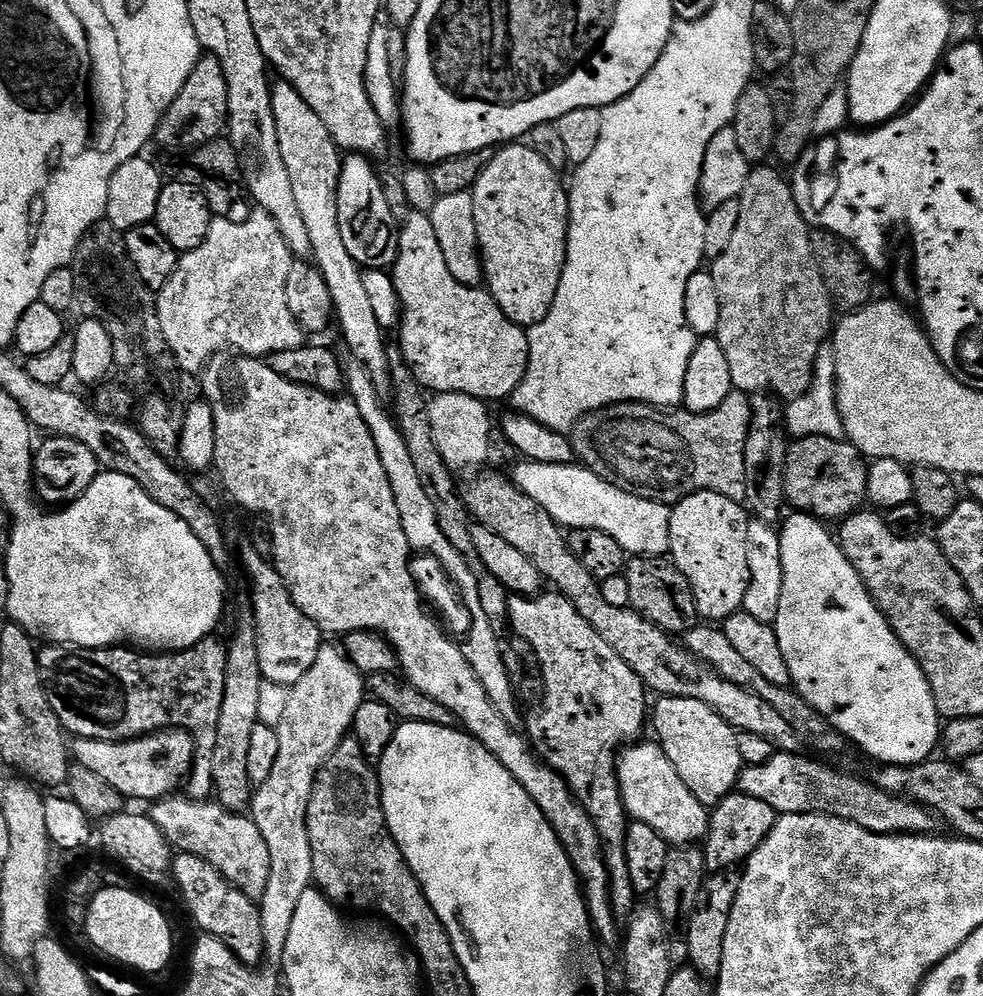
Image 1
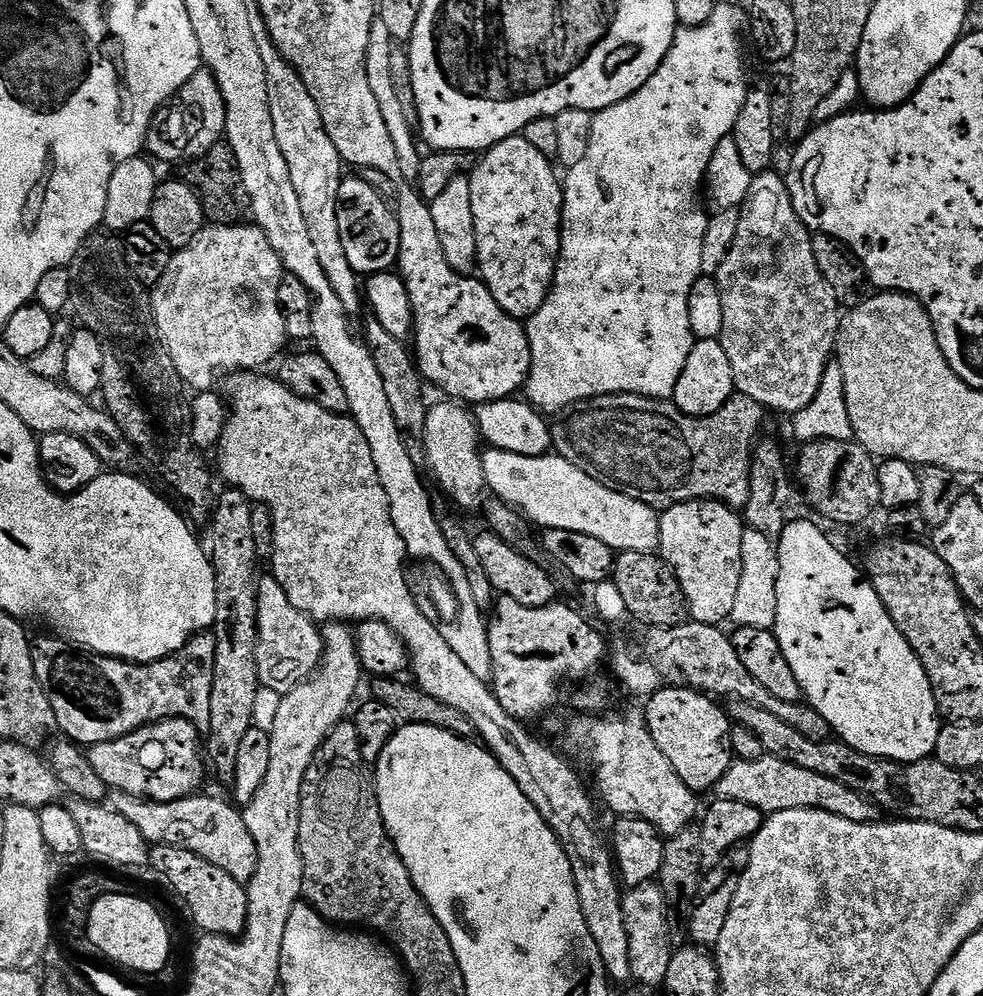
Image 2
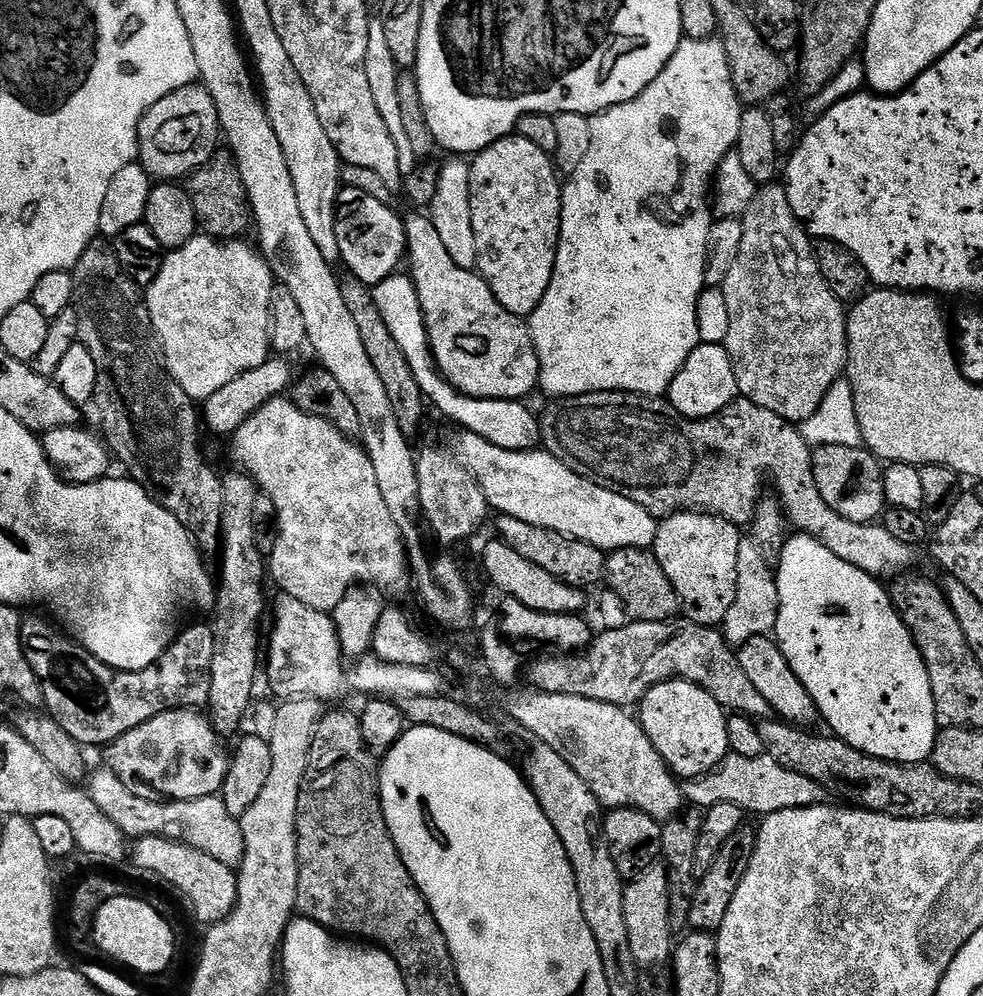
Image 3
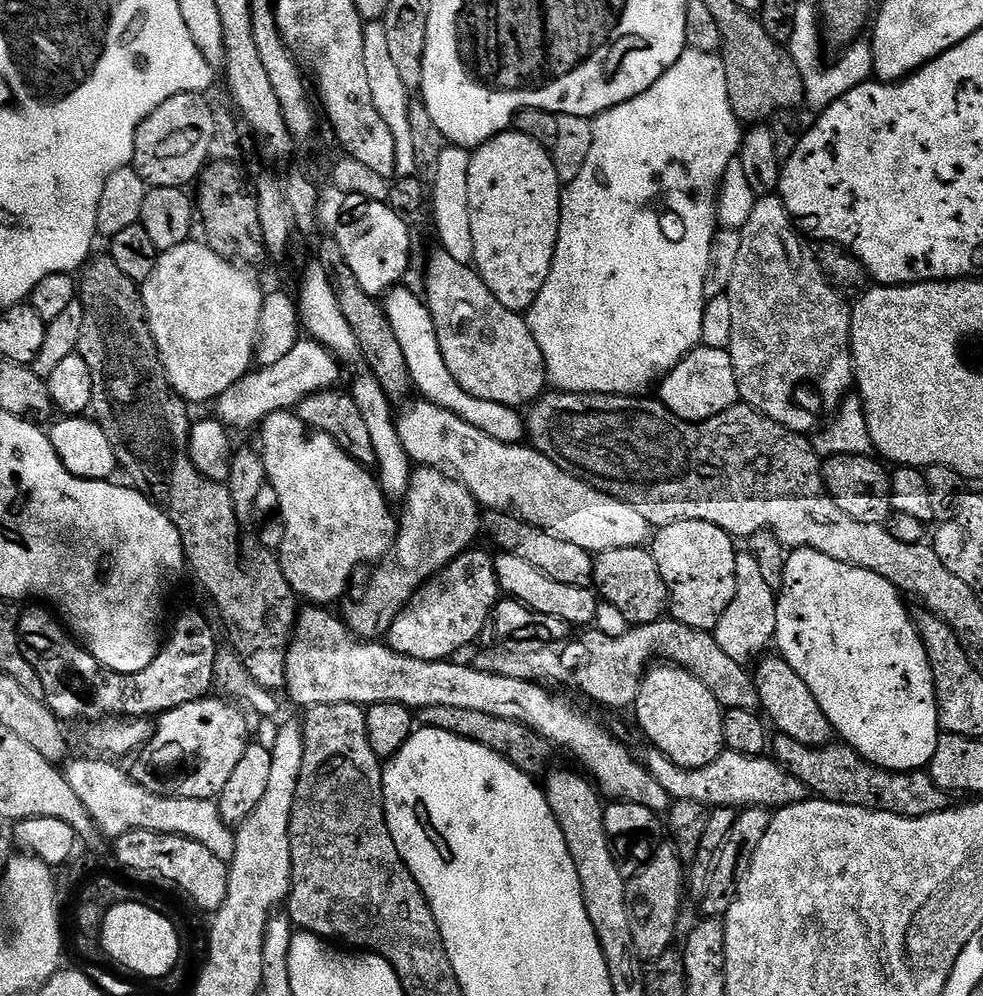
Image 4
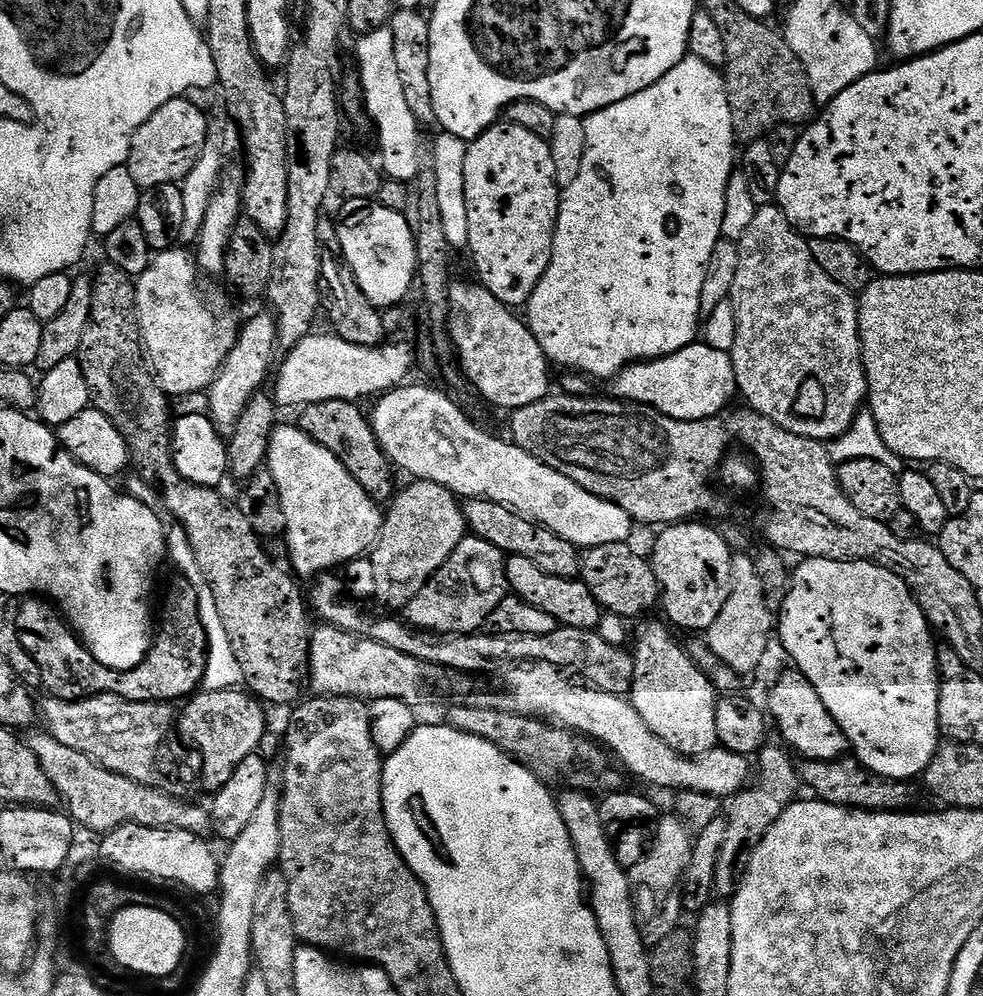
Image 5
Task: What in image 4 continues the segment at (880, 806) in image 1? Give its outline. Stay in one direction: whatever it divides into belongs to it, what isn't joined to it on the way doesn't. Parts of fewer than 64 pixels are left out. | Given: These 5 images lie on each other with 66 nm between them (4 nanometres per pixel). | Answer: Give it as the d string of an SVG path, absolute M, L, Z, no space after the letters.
M649 747L647 751L648 753L642 756L642 763L650 770L650 774L654 774L654 778L658 778L658 782L662 785L662 790L666 790L666 794L672 800L707 804L709 809L735 808L739 810L741 808L766 808L769 810L779 810L786 806L801 804L802 801L809 799L810 796L805 784L798 782L798 778L794 778L794 774L787 772L783 766L776 763L775 759L769 758L767 755L747 756L746 754L738 754L737 752L726 750L721 756L714 758L714 762L710 762L710 766L683 768L674 762L670 762L670 758L666 758L666 754L662 754L654 747Z

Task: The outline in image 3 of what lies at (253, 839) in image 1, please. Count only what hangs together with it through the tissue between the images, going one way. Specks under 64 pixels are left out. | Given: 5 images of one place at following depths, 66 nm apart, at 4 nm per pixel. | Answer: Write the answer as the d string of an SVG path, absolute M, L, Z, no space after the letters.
M107 770L96 772L86 784L86 791L93 802L114 822L125 837L139 838L141 836L164 836L167 840L177 840L186 846L194 846L194 850L202 850L202 854L210 854L217 862L239 869L244 858L246 842L242 834L240 821L230 810L226 810L226 802L222 802L219 795L193 800L170 800L161 802L156 798L139 796L131 792L118 778L118 774Z

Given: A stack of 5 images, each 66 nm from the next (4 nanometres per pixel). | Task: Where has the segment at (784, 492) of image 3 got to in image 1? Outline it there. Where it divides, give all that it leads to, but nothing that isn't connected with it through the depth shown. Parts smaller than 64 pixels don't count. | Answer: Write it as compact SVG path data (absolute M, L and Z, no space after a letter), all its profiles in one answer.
M733 390L725 401L708 413L692 413L687 410L665 410L654 408L651 404L612 404L609 408L599 408L596 412L586 414L572 427L570 439L572 449L576 451L576 460L583 467L590 469L598 478L609 480L614 486L626 490L635 496L641 496L647 500L656 500L659 504L673 505L678 503L683 496L689 496L695 492L713 492L714 494L726 494L726 498L743 501L746 494L746 434L752 417L752 401L749 393Z

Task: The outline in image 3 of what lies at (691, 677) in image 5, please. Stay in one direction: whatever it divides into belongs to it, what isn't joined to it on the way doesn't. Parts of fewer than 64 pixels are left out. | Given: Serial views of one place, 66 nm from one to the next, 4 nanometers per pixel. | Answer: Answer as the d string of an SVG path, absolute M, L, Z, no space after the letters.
M674 679L654 686L639 702L638 719L654 750L658 750L672 775L681 781L705 776L730 754L726 738L726 709L694 682Z

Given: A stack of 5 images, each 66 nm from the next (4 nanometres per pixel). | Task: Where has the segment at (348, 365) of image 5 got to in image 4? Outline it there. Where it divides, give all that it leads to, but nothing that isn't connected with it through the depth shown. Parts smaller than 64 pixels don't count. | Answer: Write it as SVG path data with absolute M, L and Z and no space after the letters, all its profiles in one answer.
M301 338L274 366L257 367L244 376L230 390L226 390L214 402L215 419L220 420L229 430L236 428L253 428L259 425L270 414L295 409L297 404L310 394L321 390L332 390L340 380L341 361L328 349L311 338Z

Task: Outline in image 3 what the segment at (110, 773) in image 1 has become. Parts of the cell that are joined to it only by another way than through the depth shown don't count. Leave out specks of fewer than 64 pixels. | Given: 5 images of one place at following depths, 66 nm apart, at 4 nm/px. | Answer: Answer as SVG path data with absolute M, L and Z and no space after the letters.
M175 708L123 732L107 745L106 768L118 774L129 790L139 796L153 796L165 801L206 798L217 795L226 782L230 752L224 749L224 744L203 711Z

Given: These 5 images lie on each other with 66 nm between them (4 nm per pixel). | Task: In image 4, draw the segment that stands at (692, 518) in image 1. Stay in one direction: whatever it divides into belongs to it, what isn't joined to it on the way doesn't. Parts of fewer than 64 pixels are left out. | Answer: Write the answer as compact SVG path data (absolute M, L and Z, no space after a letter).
M679 520L659 529L651 537L650 551L654 562L658 562L658 574L662 574L662 582L666 582L671 619L694 626L694 630L715 633L722 614L726 614L726 606L730 606L736 593L736 544L737 541L726 530L710 522L697 520Z

